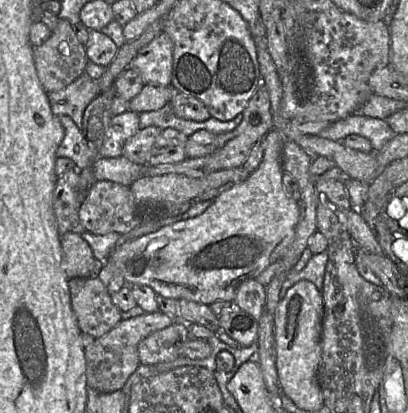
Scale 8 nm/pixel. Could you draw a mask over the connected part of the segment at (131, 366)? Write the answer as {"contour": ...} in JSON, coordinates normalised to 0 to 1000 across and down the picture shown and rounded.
{"contour":[[[400,755],[353,758],[311,775],[297,775],[277,797],[208,843],[213,935],[248,952],[297,944],[314,915],[343,881],[341,831],[380,801],[426,782],[426,772]]]}

